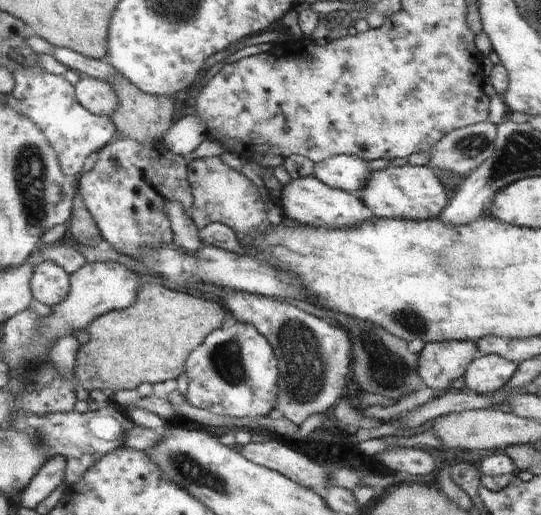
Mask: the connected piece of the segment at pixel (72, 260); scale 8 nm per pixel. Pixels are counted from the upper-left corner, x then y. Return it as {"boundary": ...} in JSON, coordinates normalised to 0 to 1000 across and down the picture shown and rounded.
{"boundary":[[[118,470],[109,476],[94,476],[81,483],[67,483],[54,503],[63,511],[63,518],[79,509],[98,509],[115,518],[124,530],[139,530],[148,518],[153,518],[161,507],[129,474]]]}

